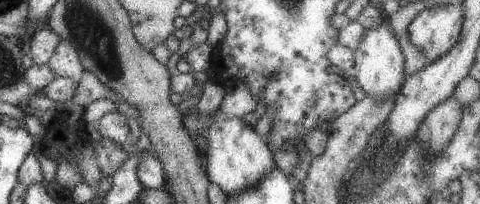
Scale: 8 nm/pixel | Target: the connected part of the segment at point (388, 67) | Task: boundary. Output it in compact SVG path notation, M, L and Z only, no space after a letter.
M383 17L383 22L377 28L364 30L361 42L353 51L353 66L350 73L355 77L357 86L367 96L373 96L377 100L387 100L396 96L400 89L403 78L403 57L399 50L399 43L389 28L388 22Z

